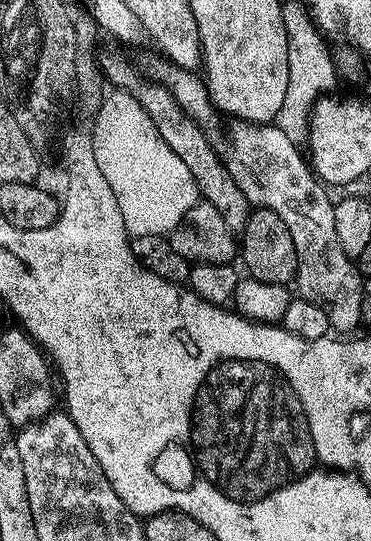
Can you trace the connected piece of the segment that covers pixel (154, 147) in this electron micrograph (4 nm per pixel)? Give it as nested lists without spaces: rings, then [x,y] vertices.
[[[118,89],[100,106],[96,124],[91,125],[94,146],[94,157],[106,184],[118,200],[122,211],[122,224],[132,238],[138,236],[165,236],[186,216],[184,211],[184,168],[182,160],[170,152],[166,140],[158,136],[154,120],[146,116],[146,108],[126,92]]]

